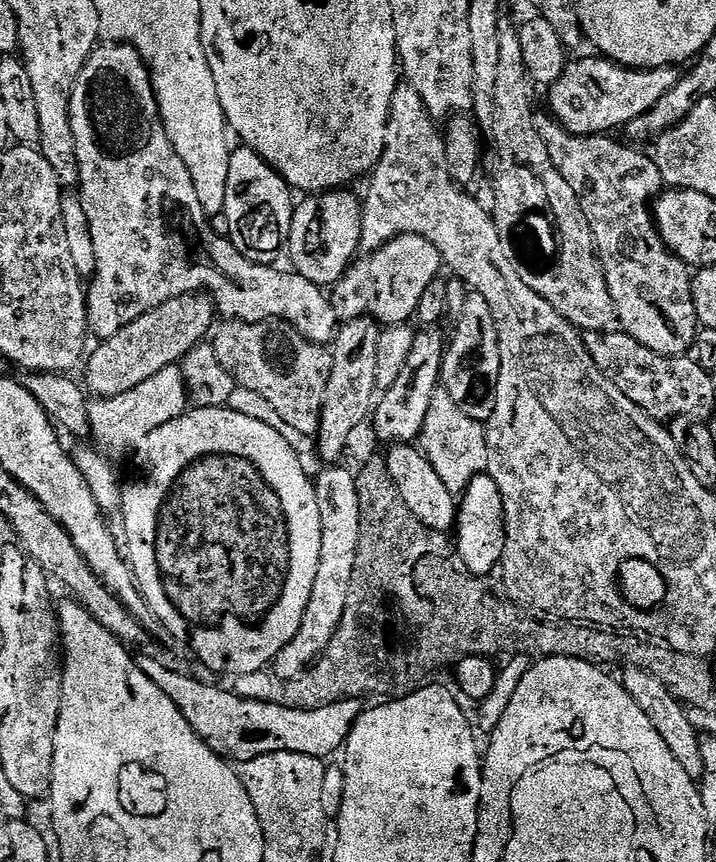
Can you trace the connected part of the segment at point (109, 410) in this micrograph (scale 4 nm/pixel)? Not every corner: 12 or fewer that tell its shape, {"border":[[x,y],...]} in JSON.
{"border":[[179,369],[112,398],[89,401],[93,441],[137,445],[182,387]]}

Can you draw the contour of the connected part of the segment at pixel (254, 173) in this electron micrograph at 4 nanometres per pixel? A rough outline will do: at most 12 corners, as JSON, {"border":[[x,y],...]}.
{"border":[[253,148],[229,155],[222,217],[244,256],[281,251],[289,185]]}

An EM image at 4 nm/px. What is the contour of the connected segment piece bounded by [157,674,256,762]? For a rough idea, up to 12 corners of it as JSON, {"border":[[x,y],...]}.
{"border":[[192,674],[160,680],[210,751],[240,762],[244,708],[237,693],[207,688]]}

